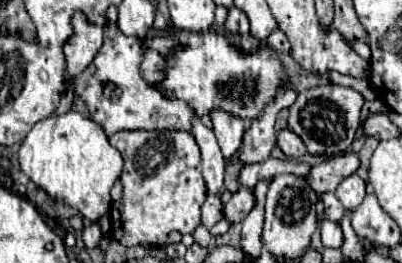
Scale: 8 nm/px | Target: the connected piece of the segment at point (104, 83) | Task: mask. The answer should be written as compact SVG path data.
M105 26L105 42L95 56L95 60L85 68L83 74L75 78L77 96L85 100L91 120L95 120L107 136L121 130L191 130L193 112L187 104L179 104L179 100L163 100L163 92L159 88L151 88L141 74L139 64L143 60L143 44L141 40L127 38L119 32L117 26Z

